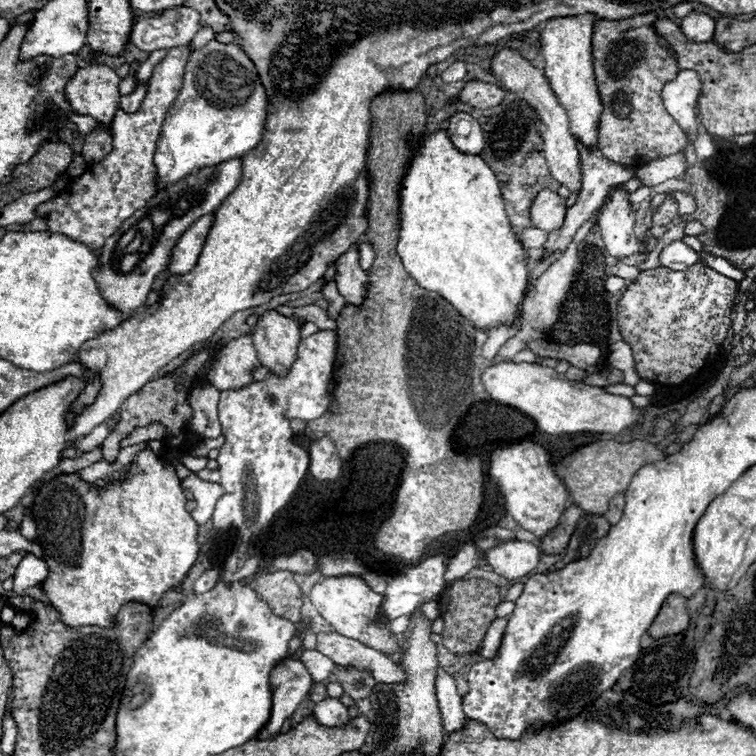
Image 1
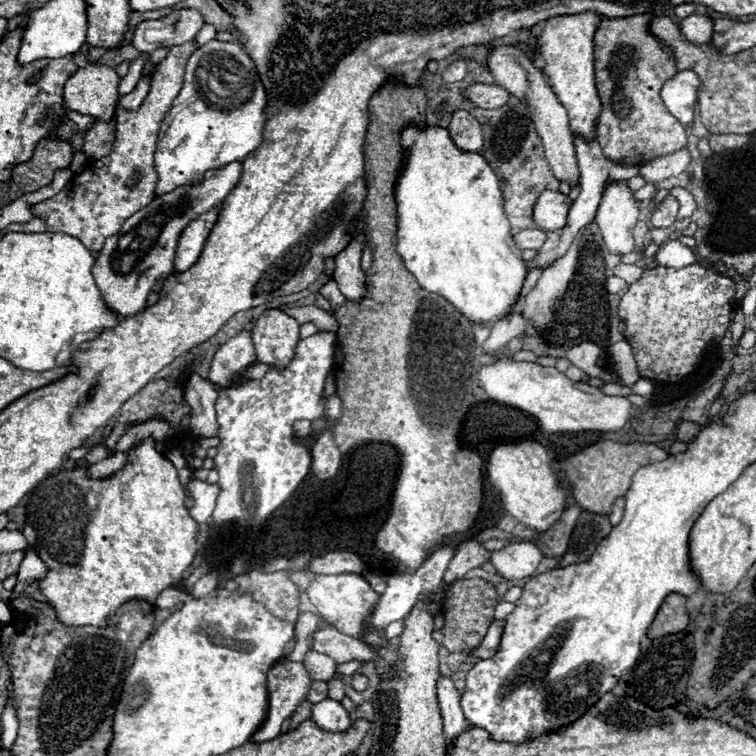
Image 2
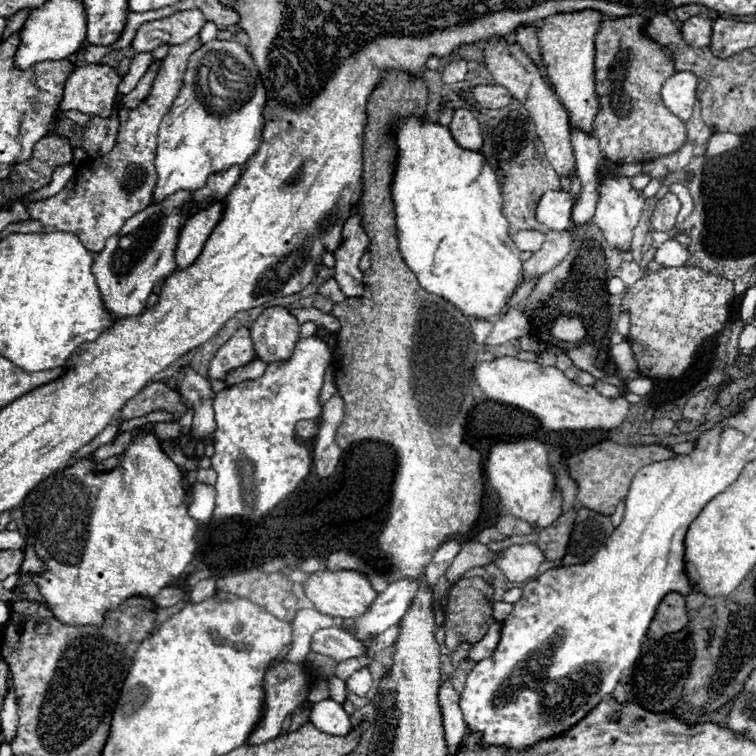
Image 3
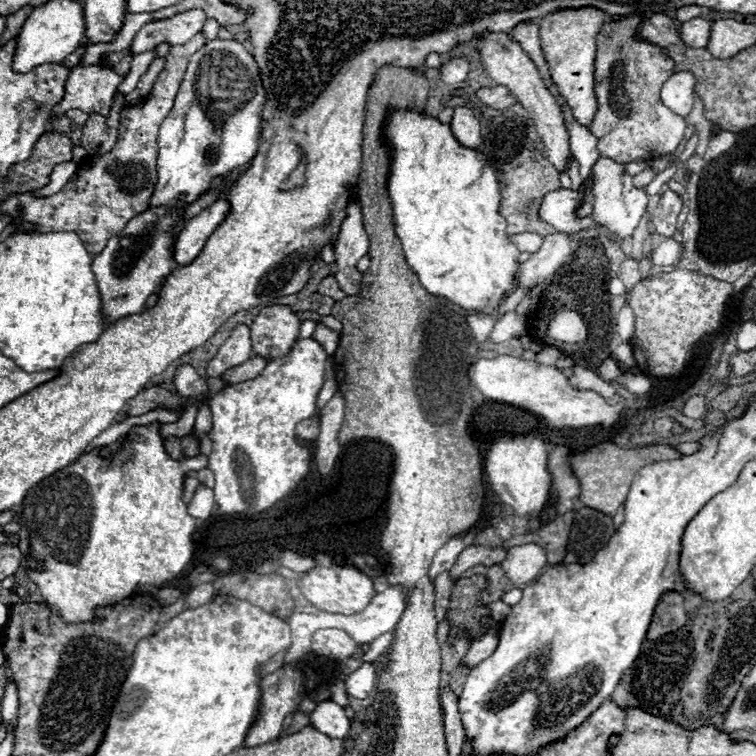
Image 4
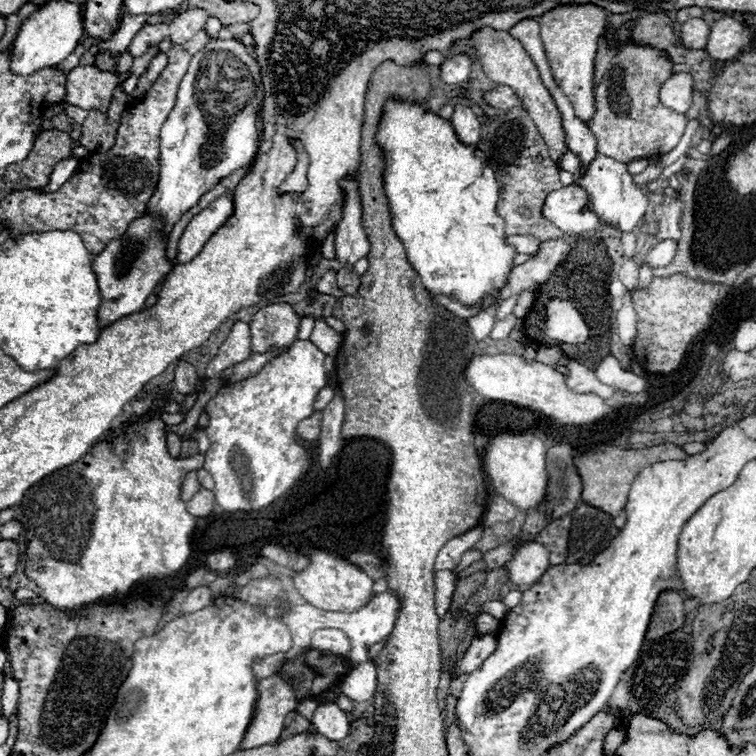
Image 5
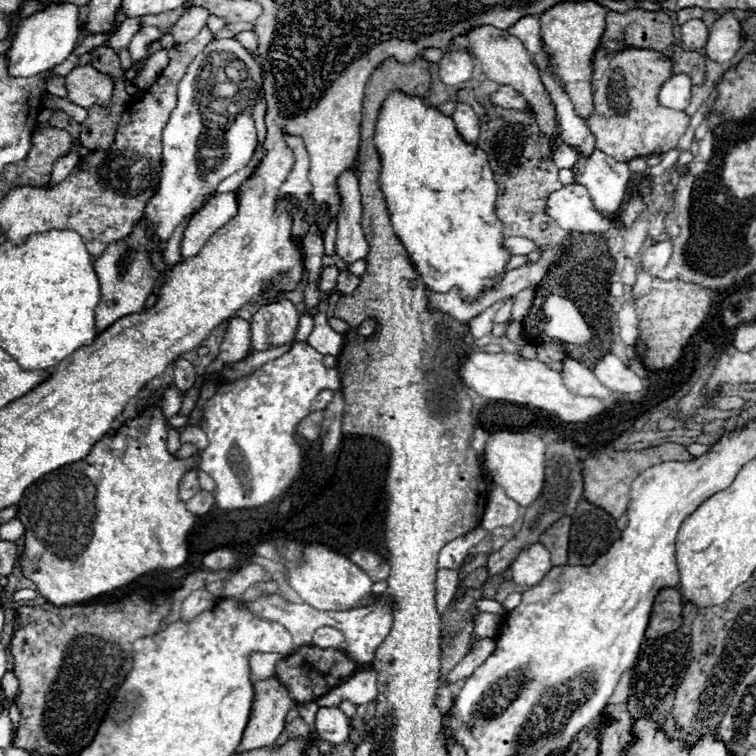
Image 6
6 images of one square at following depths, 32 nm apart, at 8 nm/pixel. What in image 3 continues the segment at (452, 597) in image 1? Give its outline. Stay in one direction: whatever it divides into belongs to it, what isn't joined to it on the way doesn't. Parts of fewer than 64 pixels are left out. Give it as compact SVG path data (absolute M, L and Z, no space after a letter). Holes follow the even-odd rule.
M480 576L460 578L458 582L452 584L450 594L448 594L448 606L446 606L446 646L450 650L456 650L458 642L462 642L462 640L474 644L486 634L488 626L494 622L490 618L492 616L492 602L486 602L484 600L486 596L492 596L492 588Z

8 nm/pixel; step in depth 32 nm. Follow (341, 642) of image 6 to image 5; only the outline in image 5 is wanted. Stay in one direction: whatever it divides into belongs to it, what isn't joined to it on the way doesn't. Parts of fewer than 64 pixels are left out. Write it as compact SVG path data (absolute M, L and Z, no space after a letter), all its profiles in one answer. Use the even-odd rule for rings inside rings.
M322 628L322 630L316 630L316 634L312 636L312 648L316 648L316 650L334 650L334 654L348 656L350 642L348 642L346 634L340 632L340 630Z

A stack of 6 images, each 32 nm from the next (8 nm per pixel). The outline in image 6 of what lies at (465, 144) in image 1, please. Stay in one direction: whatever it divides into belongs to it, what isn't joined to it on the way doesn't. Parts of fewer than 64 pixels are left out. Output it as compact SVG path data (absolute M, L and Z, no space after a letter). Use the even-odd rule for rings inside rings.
M458 104L454 114L452 114L452 120L456 122L456 130L464 136L466 142L476 142L478 140L480 120L468 104Z

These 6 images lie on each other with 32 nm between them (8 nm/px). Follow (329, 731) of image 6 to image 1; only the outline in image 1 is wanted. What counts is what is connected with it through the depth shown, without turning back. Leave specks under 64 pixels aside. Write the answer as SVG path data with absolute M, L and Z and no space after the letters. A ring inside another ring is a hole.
M324 698L322 702L314 704L312 714L314 714L318 724L328 726L328 728L334 728L334 726L342 728L342 726L346 726L350 722L346 706L336 698Z

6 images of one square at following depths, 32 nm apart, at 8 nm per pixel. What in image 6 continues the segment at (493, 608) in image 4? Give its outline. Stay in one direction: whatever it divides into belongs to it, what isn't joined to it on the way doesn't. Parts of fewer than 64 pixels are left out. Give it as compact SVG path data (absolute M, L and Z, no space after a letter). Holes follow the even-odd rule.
M478 600L478 602L474 602L474 608L476 608L478 612L492 612L492 614L500 614L500 616L506 614L504 606L498 604L496 600Z

